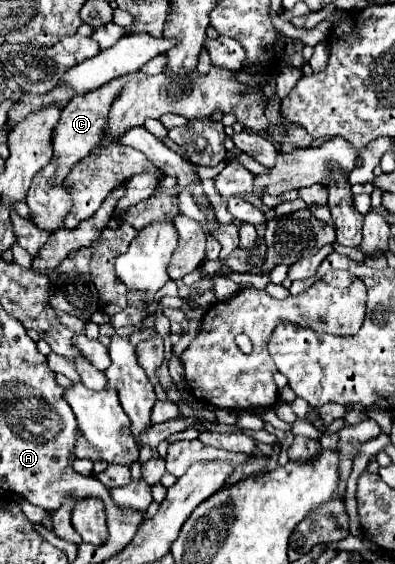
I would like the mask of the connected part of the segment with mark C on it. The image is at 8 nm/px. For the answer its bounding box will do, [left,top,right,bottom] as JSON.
[51,71,145,185]

